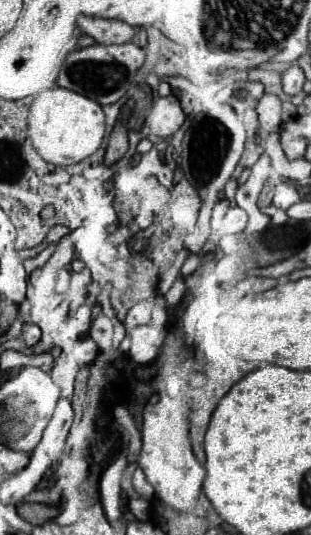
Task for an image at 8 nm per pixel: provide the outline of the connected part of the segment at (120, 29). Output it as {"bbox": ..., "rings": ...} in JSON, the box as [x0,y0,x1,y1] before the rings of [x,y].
{"bbox":[78,17,134,45],"rings":[[[78,17],[78,27],[82,33],[94,37],[102,45],[112,45],[112,43],[128,43],[134,37],[134,29],[126,25],[124,21],[114,21],[114,19],[100,19],[100,17]]]}

